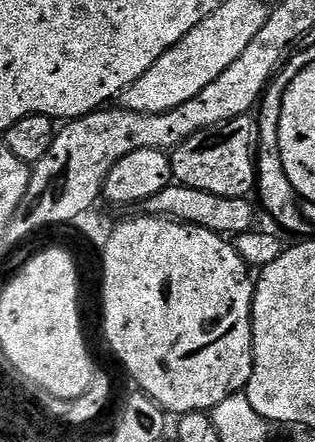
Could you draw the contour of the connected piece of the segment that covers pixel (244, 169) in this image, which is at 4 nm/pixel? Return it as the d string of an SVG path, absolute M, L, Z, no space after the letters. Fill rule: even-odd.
M246 115L191 135L191 139L172 150L174 182L195 187L195 191L211 191L211 195L248 198L257 183L257 134L256 120Z

